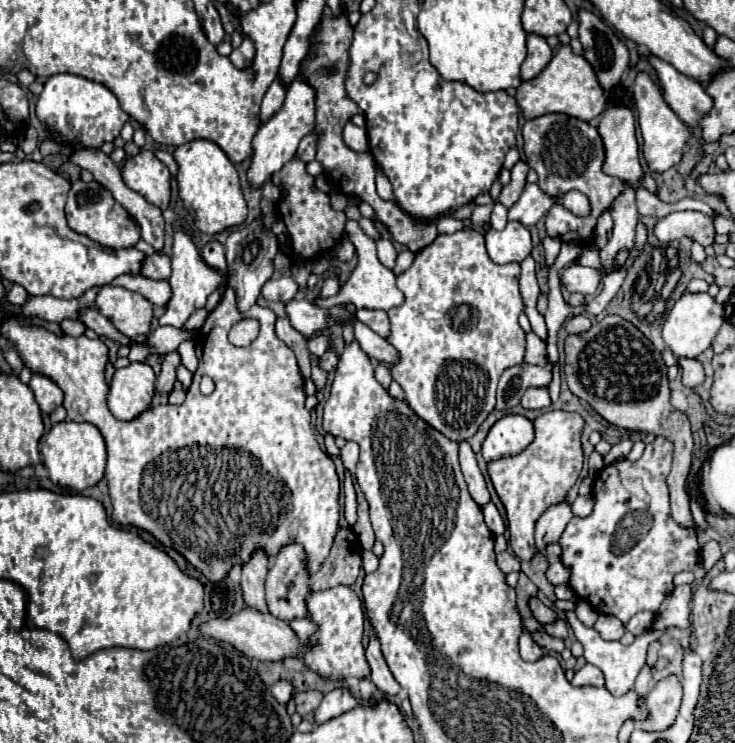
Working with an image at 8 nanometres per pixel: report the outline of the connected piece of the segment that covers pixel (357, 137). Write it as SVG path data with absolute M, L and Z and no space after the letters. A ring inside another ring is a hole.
M351 121L345 125L343 129L343 141L347 147L351 147L353 151L367 151L369 149L369 139L367 139L367 131L363 127L353 125Z

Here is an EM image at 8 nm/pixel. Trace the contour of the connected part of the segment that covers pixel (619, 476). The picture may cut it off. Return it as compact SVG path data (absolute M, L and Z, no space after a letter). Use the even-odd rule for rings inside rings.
M657 437L645 447L639 461L621 459L603 467L593 485L595 507L585 519L573 517L565 527L559 545L563 549L561 561L571 571L569 585L585 601L589 601L599 613L613 615L627 623L639 611L657 611L663 599L673 591L673 575L681 571L693 571L699 563L697 531L677 525L669 509L667 475L673 461L673 443L665 437Z

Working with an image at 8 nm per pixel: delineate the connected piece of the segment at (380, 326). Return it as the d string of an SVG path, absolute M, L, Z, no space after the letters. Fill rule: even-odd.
M357 309L355 317L365 323L367 327L371 327L377 335L387 337L389 335L389 317L385 311L379 309Z

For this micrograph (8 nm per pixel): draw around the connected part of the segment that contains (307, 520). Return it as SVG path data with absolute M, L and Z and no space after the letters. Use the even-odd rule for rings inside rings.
M225 289L219 305L209 313L209 317L205 319L205 325L197 331L197 337L195 337L195 347L197 347L197 359L199 359L199 367L193 375L193 383L187 391L187 399L181 403L181 405L161 405L157 409L147 409L143 411L141 415L137 415L135 419L131 421L119 421L113 417L113 413L109 411L107 407L107 383L105 383L105 377L103 377L103 371L105 371L105 363L107 363L107 347L103 341L99 339L87 339L85 335L81 337L69 337L69 335L63 335L63 337L55 337L53 333L49 333L47 329L43 327L35 327L35 325L21 325L17 317L11 317L11 319L5 319L1 323L1 333L19 349L19 355L23 359L23 363L33 371L33 373L43 373L47 377L51 377L65 393L65 401L63 401L63 407L67 409L67 417L71 421L87 421L87 423L93 423L105 443L107 443L107 469L105 469L105 477L107 477L107 483L109 483L109 495L111 495L111 503L113 503L113 521L121 527L125 525L135 525L135 527L141 527L141 529L147 529L149 533L153 533L163 545L169 545L169 547L175 547L179 553L185 555L185 559L197 567L207 579L211 581L221 581L231 565L239 563L243 565L249 555L253 553L253 549L257 547L263 547L269 555L275 555L283 545L287 543L301 543L307 551L307 567L311 573L315 573L321 563L325 561L325 557L329 555L329 549L331 549L331 543L333 543L333 537L335 537L335 531L339 527L339 477L335 473L335 463L329 455L325 455L321 449L319 449L319 443L315 439L315 433L313 433L313 425L311 425L311 415L309 411L305 409L305 379L301 377L301 371L297 367L297 359L295 359L295 353L275 335L275 313L269 309L269 307L261 307L261 305L253 305L253 309L241 313L237 309L237 301L235 301L235 293L233 289ZM245 317L253 317L261 323L261 331L259 331L259 337L249 345L249 347L235 347L229 343L227 335L229 335L229 329L245 319ZM203 375L209 375L213 377L215 381L215 391L211 395L201 395L199 393L199 381Z

